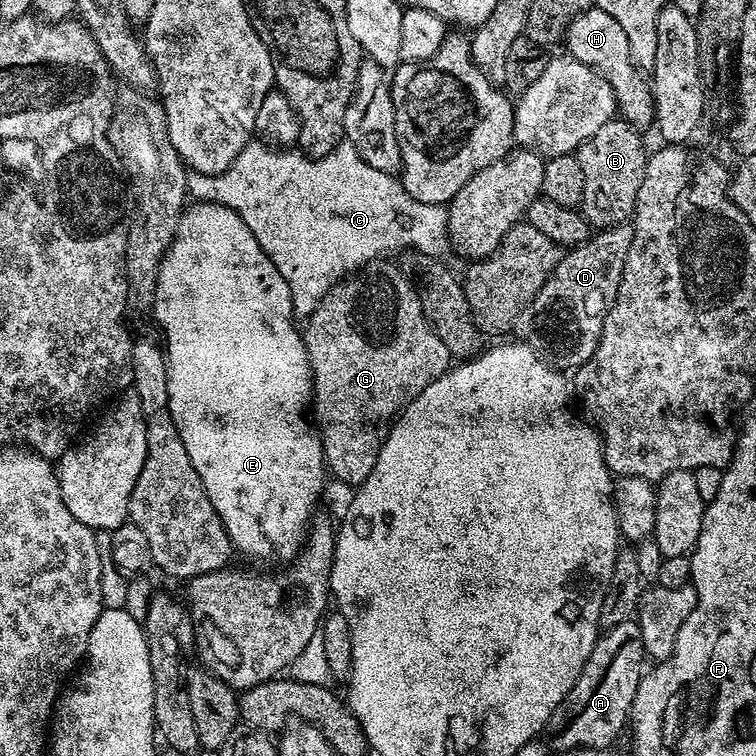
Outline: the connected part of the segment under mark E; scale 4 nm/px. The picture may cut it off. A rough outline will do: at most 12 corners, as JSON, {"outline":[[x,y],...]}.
{"outline":[[225,204],[156,283],[170,414],[233,549],[324,480],[292,292]]}

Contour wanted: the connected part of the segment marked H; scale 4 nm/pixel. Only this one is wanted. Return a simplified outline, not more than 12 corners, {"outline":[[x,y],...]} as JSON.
{"outline":[[590,7],[570,22],[567,55],[614,90],[619,115],[653,123],[650,80],[626,30]]}

